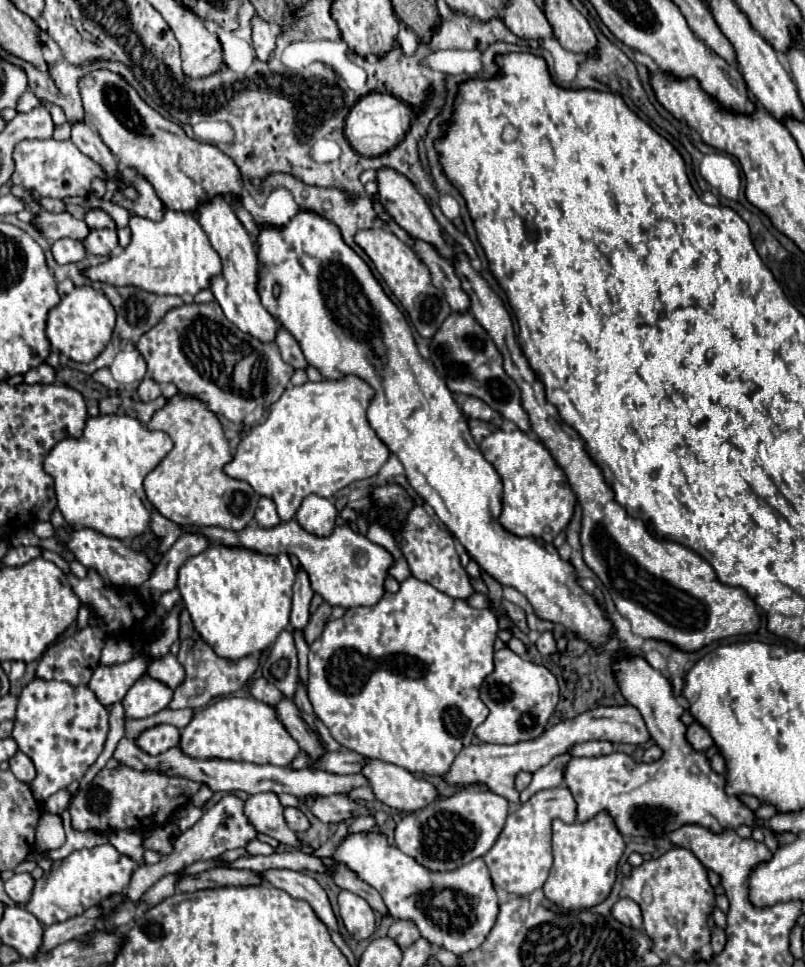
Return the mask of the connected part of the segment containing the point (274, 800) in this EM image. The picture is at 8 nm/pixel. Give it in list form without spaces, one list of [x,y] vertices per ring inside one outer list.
[[[261,792],[261,794],[249,796],[245,802],[245,816],[257,832],[263,832],[263,834],[279,840],[281,844],[297,848],[299,852],[305,852],[309,856],[315,854],[315,848],[303,844],[297,838],[297,834],[293,830],[289,830],[289,826],[285,824],[283,806],[279,804],[277,794]]]

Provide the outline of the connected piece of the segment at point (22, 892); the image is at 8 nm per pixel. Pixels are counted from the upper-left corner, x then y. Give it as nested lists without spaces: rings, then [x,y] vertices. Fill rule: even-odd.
[[[23,872],[23,874],[15,874],[13,878],[9,878],[5,882],[5,892],[9,894],[9,898],[15,902],[15,904],[21,904],[25,906],[27,900],[31,898],[31,888],[35,886],[35,880],[29,872]]]

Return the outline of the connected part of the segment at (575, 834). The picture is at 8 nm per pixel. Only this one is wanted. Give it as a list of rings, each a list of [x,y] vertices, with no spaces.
[[[607,812],[597,814],[589,822],[565,824],[553,822],[553,866],[543,886],[545,896],[559,908],[565,910],[587,910],[601,904],[615,882],[617,864],[625,850],[623,836],[615,828]]]

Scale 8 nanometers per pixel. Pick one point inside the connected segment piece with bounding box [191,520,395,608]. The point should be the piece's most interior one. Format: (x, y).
(348, 570)

